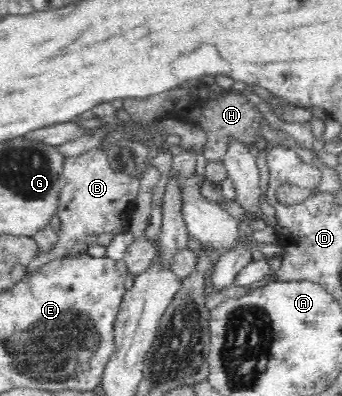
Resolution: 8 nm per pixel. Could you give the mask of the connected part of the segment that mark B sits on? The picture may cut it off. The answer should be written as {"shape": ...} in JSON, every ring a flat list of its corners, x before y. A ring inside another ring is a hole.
{"shape":[[94,148,77,156,65,159,63,174,66,180,65,188,61,191,56,212,61,220,58,239,49,251,39,252,27,268,28,273,36,271,43,264,51,260,61,259,65,256,78,256,85,254,93,245,107,247,113,239,121,233,130,230,130,211,133,201,137,199,140,191,140,178,133,175,133,170,115,170,109,165,106,153,100,148]]}

